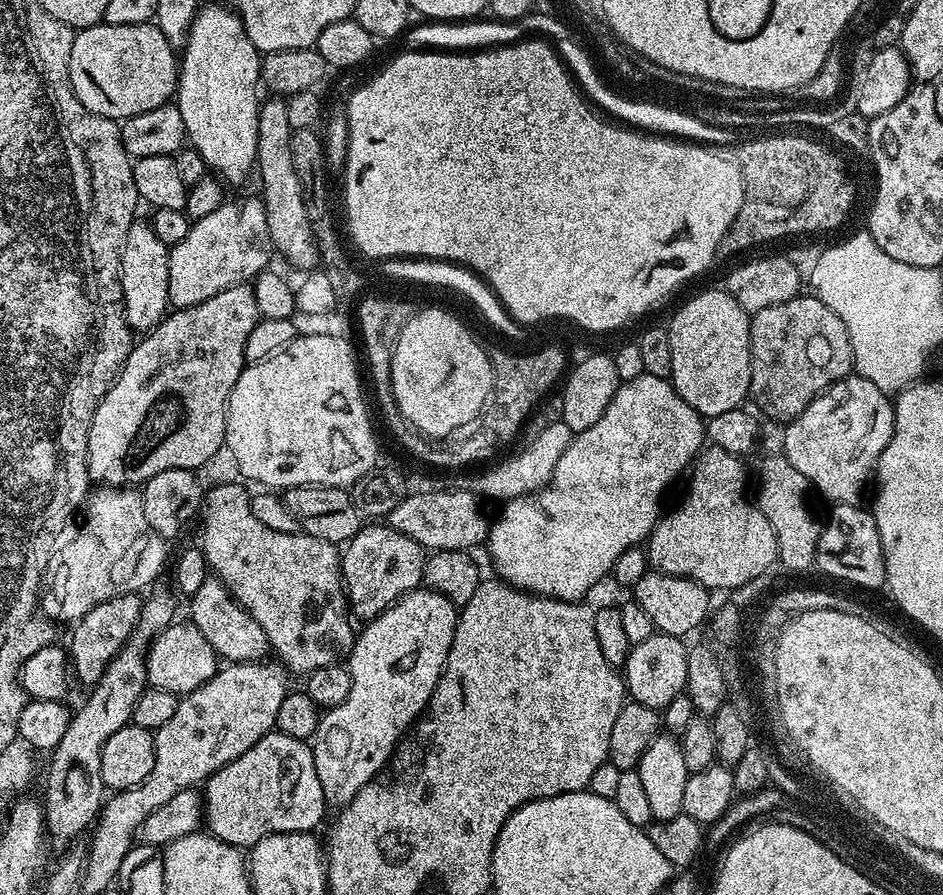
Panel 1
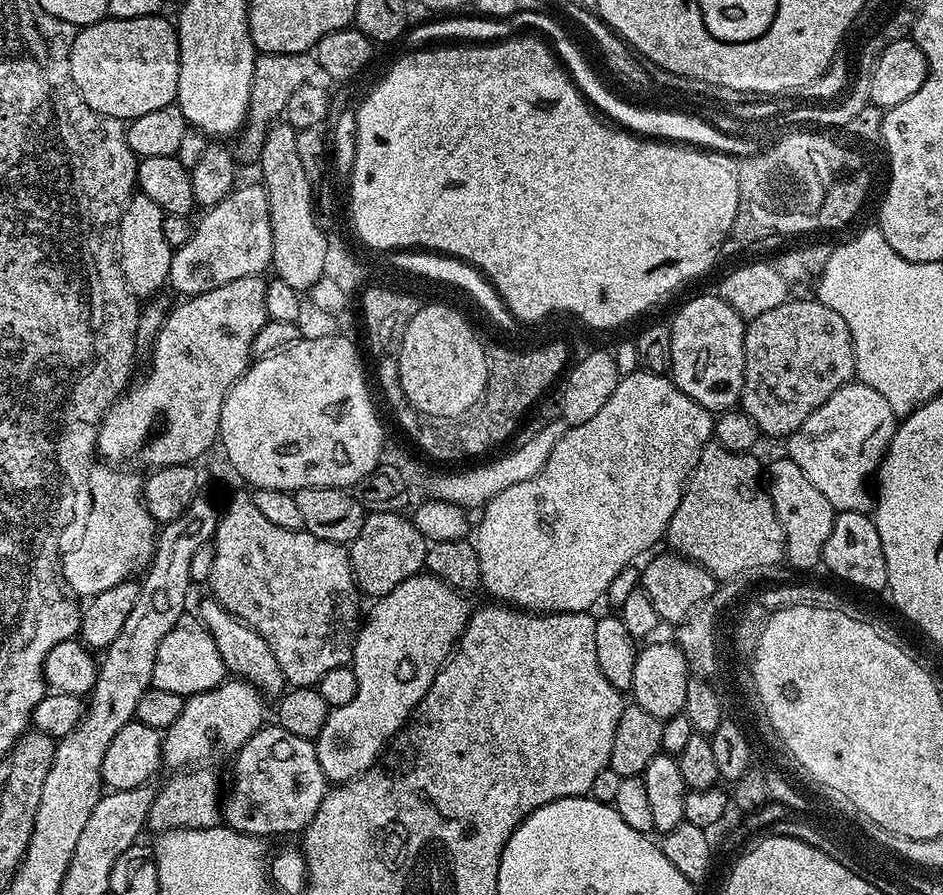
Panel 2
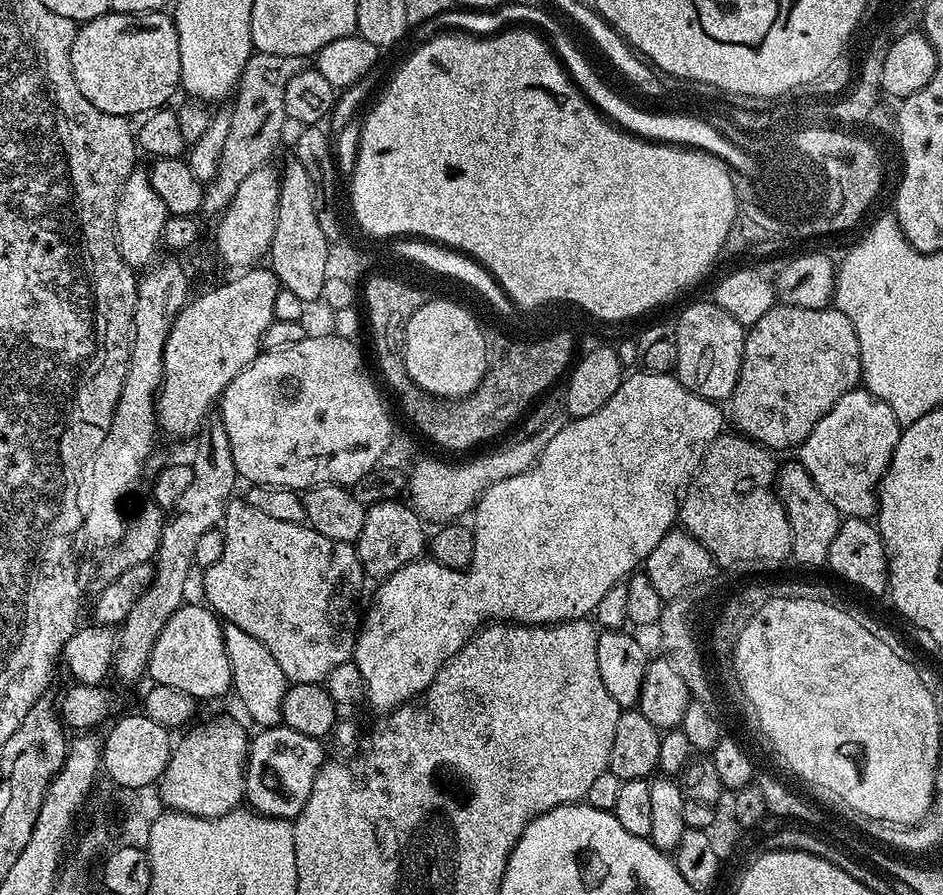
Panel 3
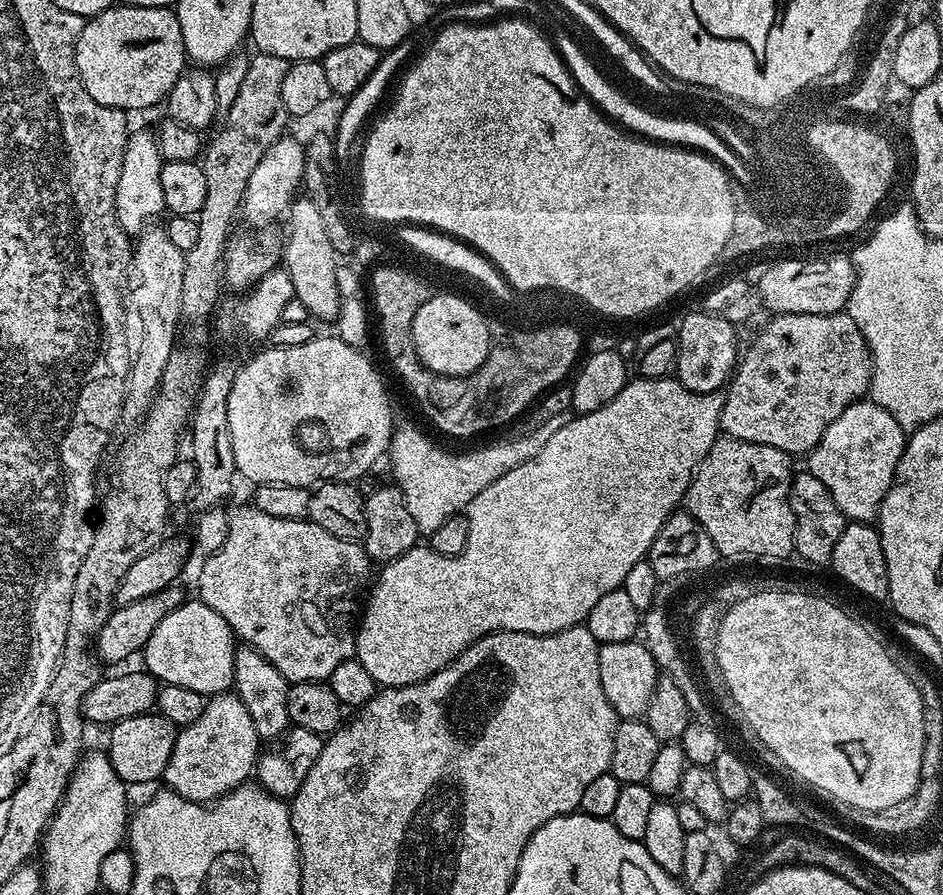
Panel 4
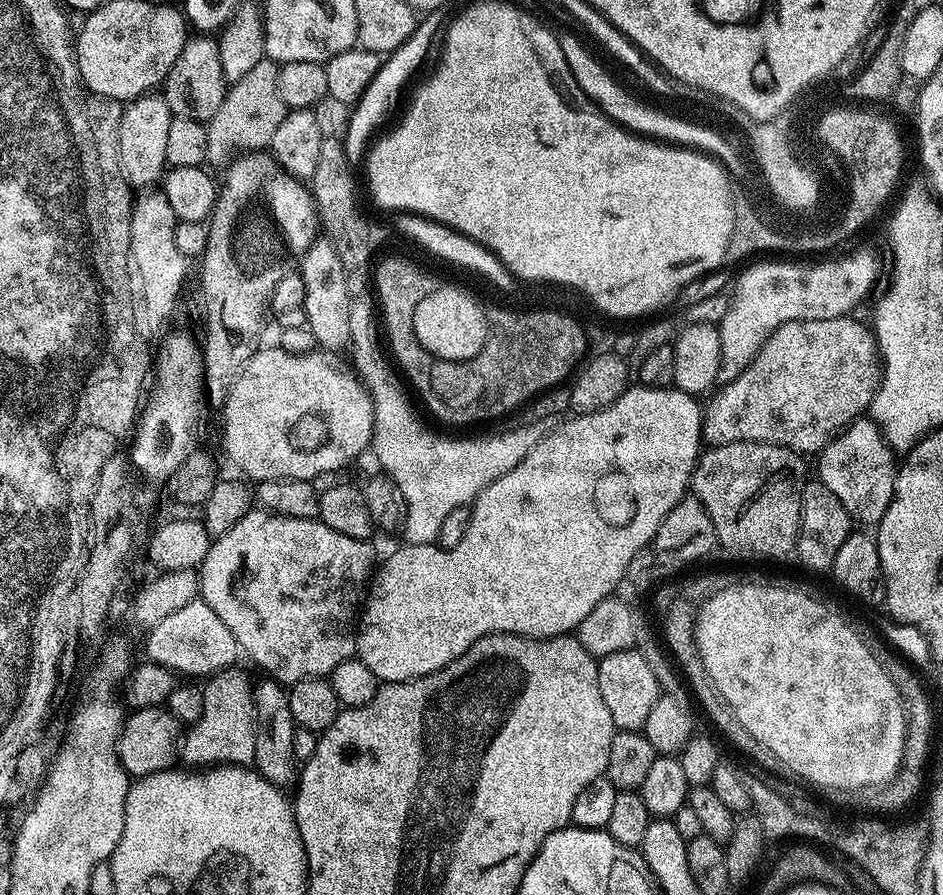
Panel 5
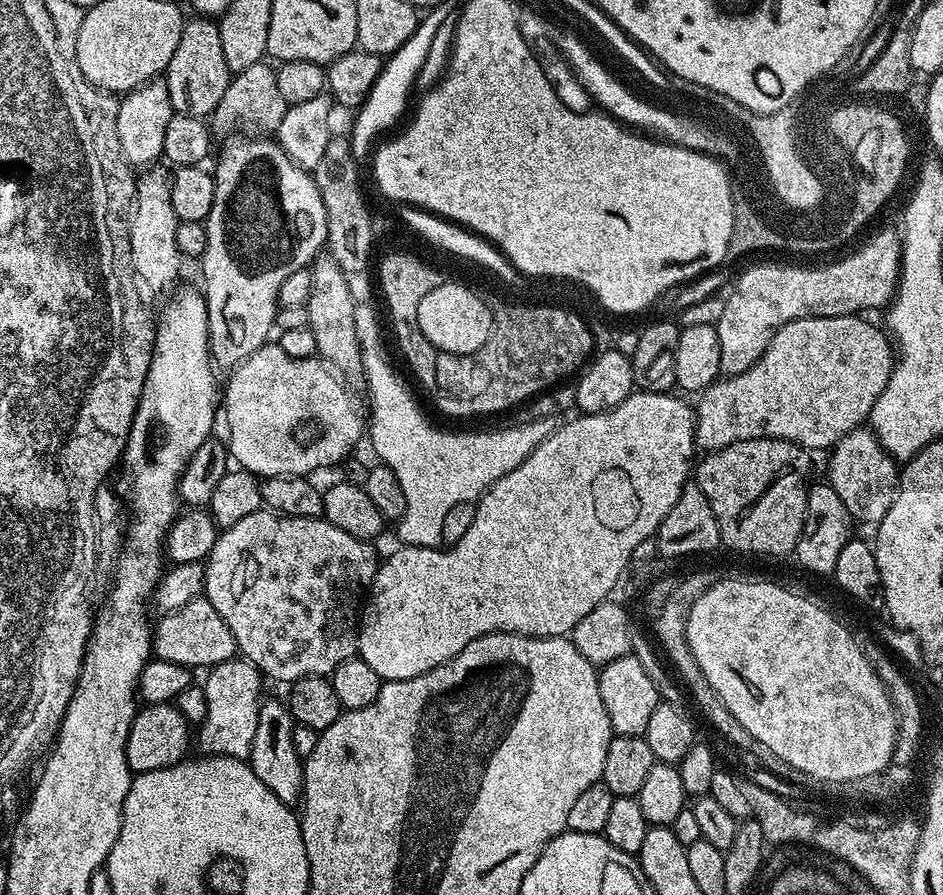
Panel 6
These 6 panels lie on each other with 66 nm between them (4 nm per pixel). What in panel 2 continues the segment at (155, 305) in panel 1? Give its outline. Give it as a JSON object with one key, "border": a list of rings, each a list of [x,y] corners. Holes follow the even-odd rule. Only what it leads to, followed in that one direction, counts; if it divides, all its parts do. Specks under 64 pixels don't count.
{"border":[[[139,194],[133,195],[124,207],[116,239],[116,255],[128,288],[137,298],[155,297],[159,293],[156,291],[168,284],[174,249],[170,246],[170,242],[166,242],[162,234],[162,222],[165,215],[166,213],[158,206],[158,202],[153,202],[151,198]]]}

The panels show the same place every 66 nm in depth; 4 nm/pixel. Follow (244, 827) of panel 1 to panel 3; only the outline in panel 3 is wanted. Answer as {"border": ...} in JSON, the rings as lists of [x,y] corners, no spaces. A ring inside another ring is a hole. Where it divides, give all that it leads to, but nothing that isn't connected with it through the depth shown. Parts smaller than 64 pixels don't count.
{"border":[[[283,726],[265,728],[257,733],[248,745],[248,763],[244,773],[247,803],[263,815],[291,821],[302,810],[306,798],[310,798],[316,775],[326,763],[323,743]]]}

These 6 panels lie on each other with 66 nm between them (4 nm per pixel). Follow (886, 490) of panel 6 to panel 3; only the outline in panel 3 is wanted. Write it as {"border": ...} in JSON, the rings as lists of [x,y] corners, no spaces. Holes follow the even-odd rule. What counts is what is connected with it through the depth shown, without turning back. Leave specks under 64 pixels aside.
{"border":[[[857,386],[851,392],[842,394],[832,409],[816,423],[814,430],[803,440],[798,449],[800,465],[814,478],[814,486],[834,502],[841,517],[854,520],[872,520],[879,513],[880,498],[878,489],[888,463],[892,461],[894,450],[900,441],[902,426],[894,418],[894,410],[886,406],[874,393]]]}

